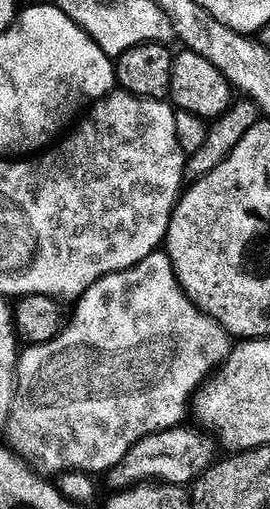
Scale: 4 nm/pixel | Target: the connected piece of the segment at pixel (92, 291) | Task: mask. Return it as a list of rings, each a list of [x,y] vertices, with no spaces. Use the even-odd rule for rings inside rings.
[[[155,252],[151,256],[147,256],[142,262],[132,266],[130,270],[124,270],[118,274],[108,274],[106,278],[99,280],[91,288],[87,288],[87,292],[76,303],[76,306],[77,311],[74,314],[72,311],[67,328],[62,329],[65,338],[61,337],[61,342],[57,342],[57,346],[69,346],[69,350],[73,350],[73,354],[61,354],[61,358],[53,358],[53,366],[49,366],[49,370],[45,370],[45,386],[49,386],[49,390],[101,390],[101,398],[93,398],[93,402],[89,402],[89,398],[77,398],[77,402],[73,402],[73,406],[81,406],[81,410],[65,410],[65,414],[61,414],[61,418],[53,418],[53,422],[69,422],[69,426],[61,426],[61,430],[65,430],[65,438],[69,438],[69,442],[73,442],[73,438],[77,438],[77,454],[81,454],[81,458],[77,458],[77,462],[81,462],[81,468],[93,466],[93,462],[97,462],[97,466],[93,466],[89,474],[101,476],[112,466],[119,464],[119,460],[123,460],[123,456],[127,456],[127,452],[139,440],[164,430],[178,429],[184,423],[181,421],[184,420],[185,413],[188,410],[190,413],[191,403],[194,401],[197,391],[205,385],[214,371],[224,365],[226,359],[229,358],[229,353],[233,351],[235,342],[228,331],[222,328],[218,322],[212,320],[194,322],[195,316],[198,317],[199,312],[178,282],[177,274],[173,271],[173,261],[165,252]]]

